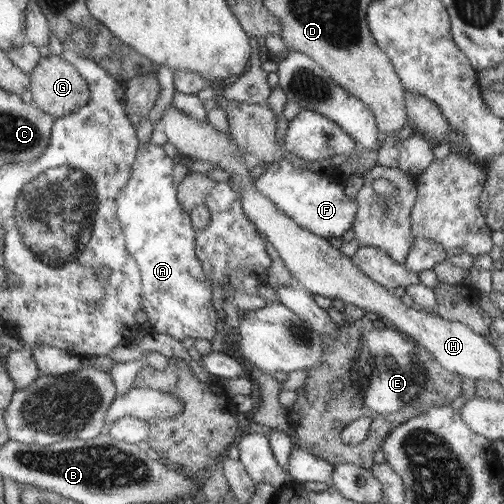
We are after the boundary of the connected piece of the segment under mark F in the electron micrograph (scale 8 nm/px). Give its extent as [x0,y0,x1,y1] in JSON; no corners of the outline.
[253,158,357,238]

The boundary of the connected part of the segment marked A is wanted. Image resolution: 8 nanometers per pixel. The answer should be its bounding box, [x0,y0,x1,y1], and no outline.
[116,141,218,341]

